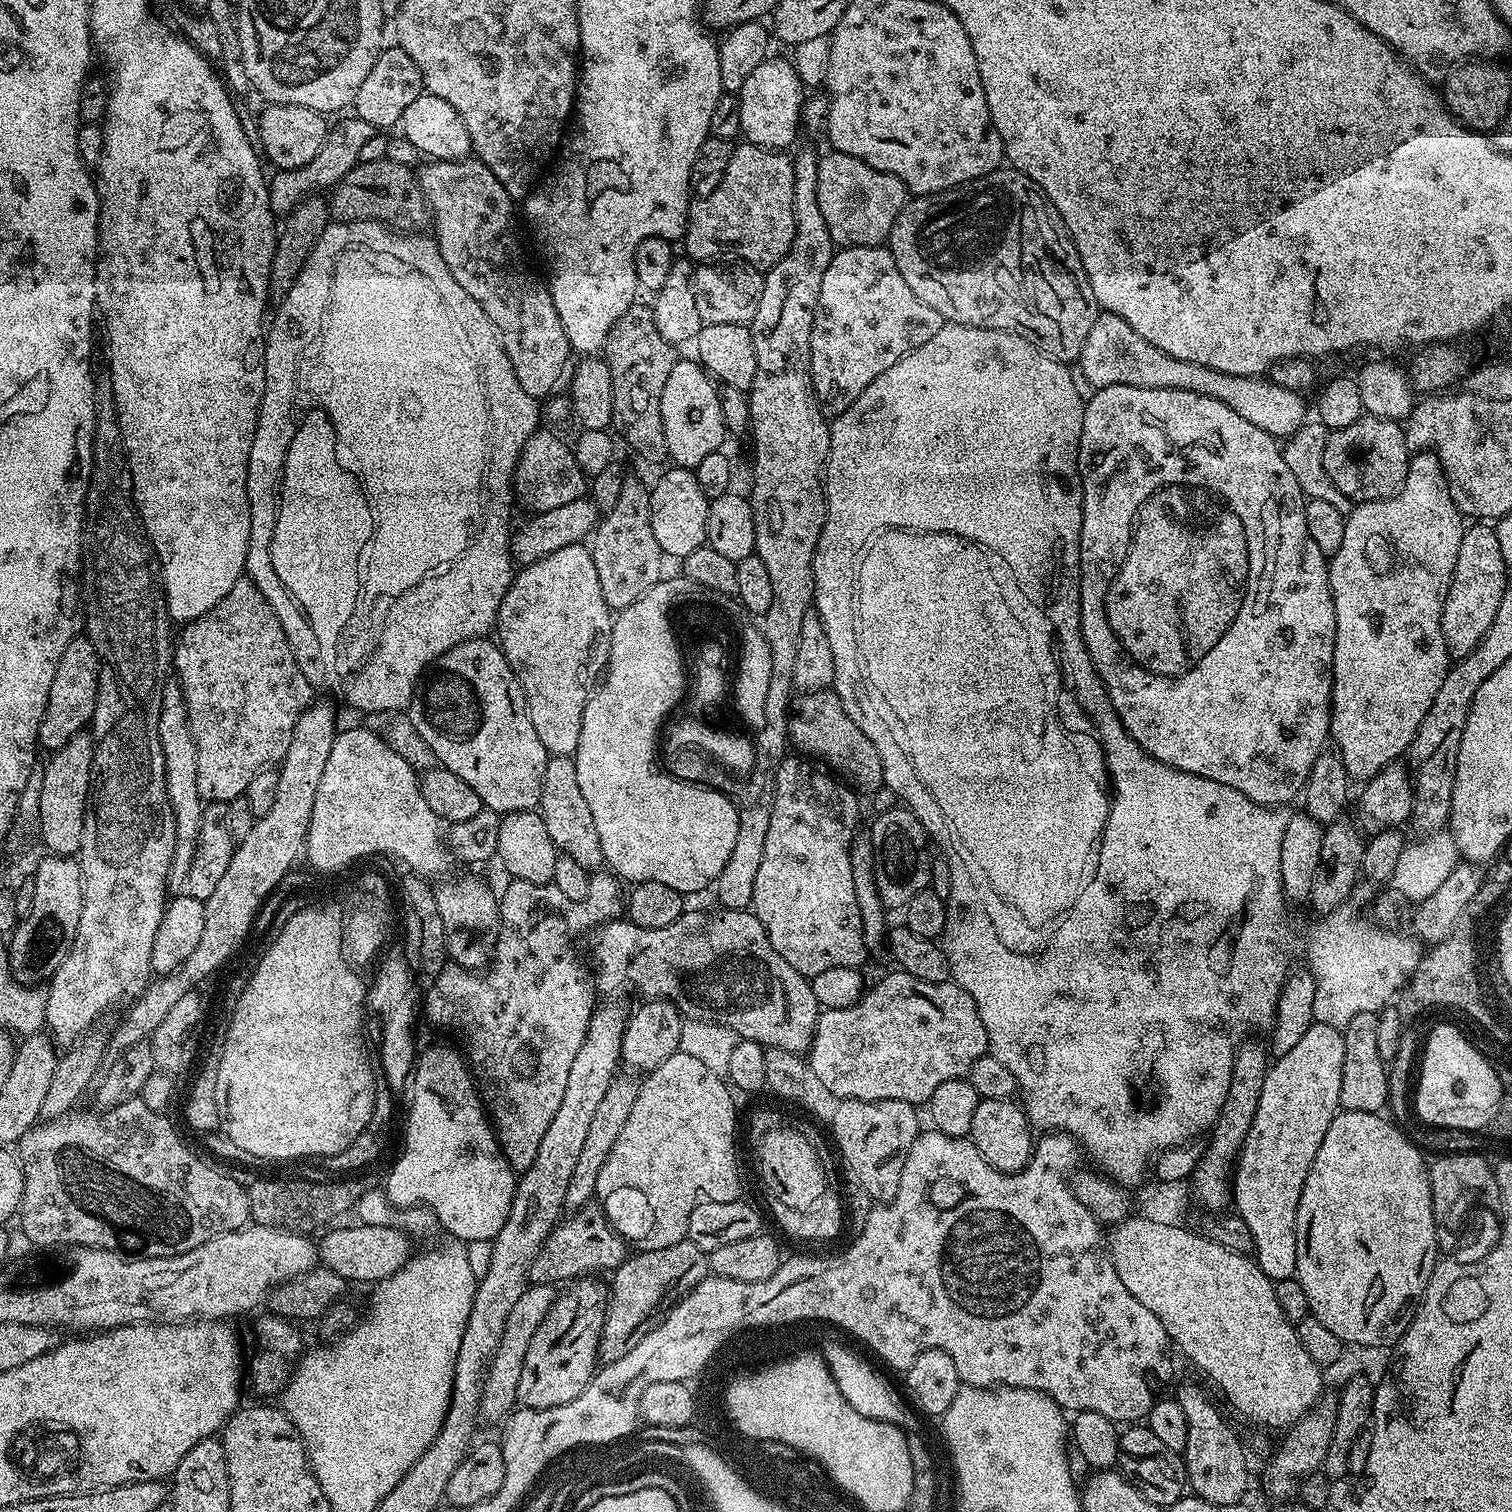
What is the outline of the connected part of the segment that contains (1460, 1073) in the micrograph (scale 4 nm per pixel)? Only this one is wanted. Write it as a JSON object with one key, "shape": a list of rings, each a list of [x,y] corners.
{"shape":[[[1476,1052],[1468,1058],[1422,1058],[1419,1061],[1418,1079],[1414,1084],[1414,1112],[1433,1129],[1475,1133],[1484,1125],[1484,1120],[1492,1117],[1496,1096],[1500,1096],[1496,1076],[1492,1076],[1492,1068],[1488,1068]]]}

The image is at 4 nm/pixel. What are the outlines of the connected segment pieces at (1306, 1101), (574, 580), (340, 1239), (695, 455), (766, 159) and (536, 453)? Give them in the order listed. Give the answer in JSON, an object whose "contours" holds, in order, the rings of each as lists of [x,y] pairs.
{"contours":[[[[1312,1023],[1310,1030],[1306,1030],[1306,1034],[1302,1034],[1301,1040],[1294,1045],[1294,1050],[1290,1050],[1290,1054],[1279,1057],[1279,1059],[1269,1067],[1268,1073],[1266,1074],[1266,1082],[1262,1086],[1262,1098],[1258,1102],[1258,1114],[1254,1114],[1254,1122],[1250,1126],[1248,1137],[1242,1146],[1240,1155],[1237,1156],[1234,1161],[1234,1171],[1230,1177],[1230,1200],[1234,1205],[1235,1215],[1240,1216],[1242,1222],[1246,1222],[1246,1226],[1250,1228],[1256,1263],[1259,1264],[1261,1270],[1264,1271],[1273,1282],[1291,1280],[1296,1275],[1296,1215],[1298,1214],[1298,1202],[1302,1198],[1306,1174],[1310,1174],[1310,1166],[1314,1166],[1314,1154],[1318,1154],[1318,1146],[1322,1146],[1322,1138],[1326,1138],[1326,1130],[1330,1126],[1330,1122],[1336,1117],[1336,1113],[1341,1111],[1340,1091],[1342,1090],[1343,1057],[1343,1031],[1339,1028],[1331,1028],[1328,1024]]],[[[584,544],[562,546],[562,550],[546,554],[546,558],[538,562],[523,565],[505,588],[508,589],[500,600],[500,609],[494,612],[494,628],[497,633],[500,631],[498,643],[522,686],[530,722],[542,746],[546,746],[552,756],[572,756],[578,746],[578,734],[582,734],[582,714],[590,689],[605,671],[612,641],[614,612],[606,598],[602,598],[594,558]]],[[[352,1222],[349,1228],[335,1228],[328,1230],[333,1232],[325,1231],[325,1236],[319,1237],[318,1260],[323,1267],[334,1270],[334,1274],[341,1276],[345,1282],[361,1280],[362,1283],[371,1285],[385,1280],[387,1276],[393,1276],[409,1259],[409,1233],[395,1226],[387,1228]]],[[[677,359],[662,389],[662,426],[666,430],[666,446],[673,465],[695,470],[698,462],[721,451],[726,437],[724,411],[717,381],[695,359]]],[[[740,142],[733,147],[730,166],[717,188],[708,196],[693,199],[688,206],[688,226],[682,244],[688,247],[687,255],[696,258],[708,248],[708,240],[716,244],[729,244],[744,252],[743,259],[753,268],[773,268],[790,250],[794,242],[794,166],[792,156],[780,150],[760,148],[756,144]]],[[[537,430],[526,442],[524,449],[521,451],[520,459],[515,468],[514,479],[514,496],[515,499],[521,500],[529,509],[529,513],[535,514],[545,512],[546,510],[554,510],[554,506],[566,506],[566,502],[574,502],[575,500],[585,499],[586,493],[590,488],[589,477],[585,476],[582,466],[578,466],[576,454],[571,443],[568,444],[564,440],[559,440],[552,432],[543,432]]]]}

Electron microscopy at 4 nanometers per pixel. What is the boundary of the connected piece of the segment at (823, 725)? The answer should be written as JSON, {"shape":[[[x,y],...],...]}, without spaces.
{"shape":[[[836,691],[810,692],[799,698],[801,700],[797,704],[795,701],[788,717],[788,740],[797,748],[793,749],[807,759],[819,762],[825,769],[831,770],[857,793],[871,794],[884,787],[882,758],[878,758],[878,750],[874,750],[870,738],[866,738],[866,734],[862,734],[862,730],[854,726]]]}

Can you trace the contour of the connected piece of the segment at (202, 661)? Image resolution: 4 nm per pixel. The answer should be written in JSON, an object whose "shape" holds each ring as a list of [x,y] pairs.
{"shape":[[[242,578],[234,582],[230,594],[218,602],[218,606],[211,608],[202,618],[192,620],[179,629],[180,637],[175,637],[174,647],[170,653],[170,664],[174,669],[175,679],[178,681],[182,694],[186,698],[186,710],[188,711],[188,721],[192,727],[192,737],[196,740],[196,753],[198,754],[198,794],[208,802],[227,802],[238,798],[247,793],[250,782],[254,774],[258,774],[269,766],[276,766],[281,763],[286,750],[289,749],[291,735],[294,734],[295,724],[307,709],[313,703],[314,692],[313,685],[308,684],[305,675],[298,670],[298,664],[294,660],[294,654],[291,653],[289,642],[286,640],[286,634],[282,630],[282,622],[274,614],[270,602],[258,590],[258,586],[253,580]]]}

